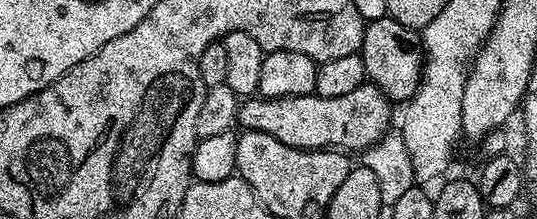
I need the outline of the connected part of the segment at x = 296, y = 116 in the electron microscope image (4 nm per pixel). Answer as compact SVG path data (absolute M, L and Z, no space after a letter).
M366 82L339 98L319 95L284 96L283 98L249 98L238 107L237 124L245 130L259 130L279 138L287 146L344 150L361 154L390 131L391 101L376 84Z

